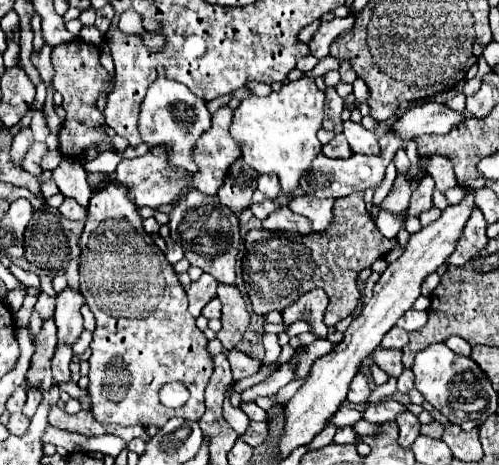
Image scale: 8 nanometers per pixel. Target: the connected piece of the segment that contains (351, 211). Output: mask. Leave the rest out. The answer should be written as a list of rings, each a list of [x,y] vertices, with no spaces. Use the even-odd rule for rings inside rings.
[[[351,193],[335,201],[335,221],[321,233],[275,233],[267,229],[249,231],[245,237],[243,279],[253,303],[253,311],[267,315],[269,311],[283,311],[297,301],[303,293],[321,287],[329,295],[329,307],[325,311],[325,325],[333,327],[345,319],[359,301],[359,289],[355,285],[357,271],[369,267],[377,257],[389,253],[397,239],[387,239],[379,233],[369,209],[365,207],[361,193]]]

